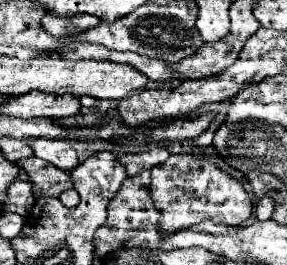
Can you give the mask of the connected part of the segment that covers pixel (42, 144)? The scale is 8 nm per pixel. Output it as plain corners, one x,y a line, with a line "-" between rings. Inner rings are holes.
28,139
28,143
34,149
34,155
52,163
54,167
70,173
74,167
78,167
78,155
70,147
68,141
60,139

